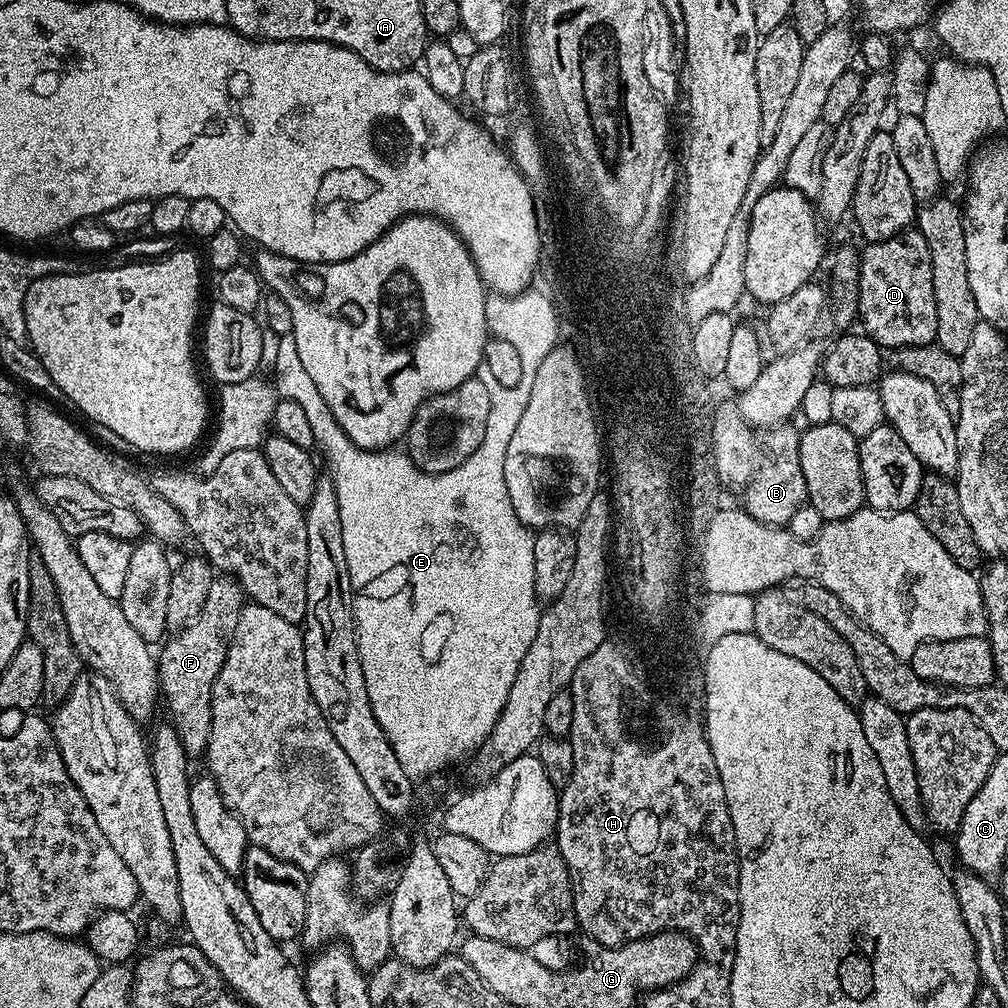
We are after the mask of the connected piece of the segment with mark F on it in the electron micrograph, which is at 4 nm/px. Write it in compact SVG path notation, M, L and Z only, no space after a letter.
M227 574L217 575L206 594L206 602L202 602L202 610L198 610L195 618L171 637L172 641L169 639L159 649L162 700L168 703L168 712L172 715L170 723L189 758L203 757L207 753L212 725L212 687L245 603L240 583Z

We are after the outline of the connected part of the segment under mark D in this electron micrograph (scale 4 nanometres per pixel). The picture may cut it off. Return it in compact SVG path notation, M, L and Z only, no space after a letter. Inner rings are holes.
M909 230L899 232L894 238L886 238L877 244L868 244L865 252L859 253L860 258L860 297L856 303L858 309L859 323L864 323L863 331L871 336L881 349L891 350L901 348L902 346L922 346L923 344L931 344L935 341L936 331L938 330L938 310L934 302L934 274L930 270L930 246L926 246L926 238L919 230Z

